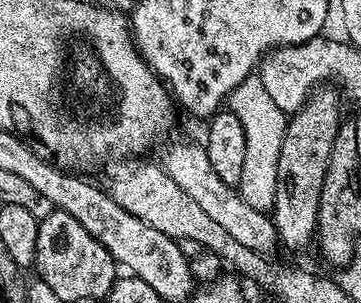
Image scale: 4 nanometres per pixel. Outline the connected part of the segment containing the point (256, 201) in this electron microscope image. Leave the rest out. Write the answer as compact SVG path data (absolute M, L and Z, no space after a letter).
M252 73L236 89L232 89L228 100L228 109L240 117L240 125L244 125L244 169L240 173L237 190L242 199L252 208L269 212L274 205L276 193L276 165L280 157L282 135L286 131L285 118L274 120L276 109L272 105L272 97L264 90L264 85Z

